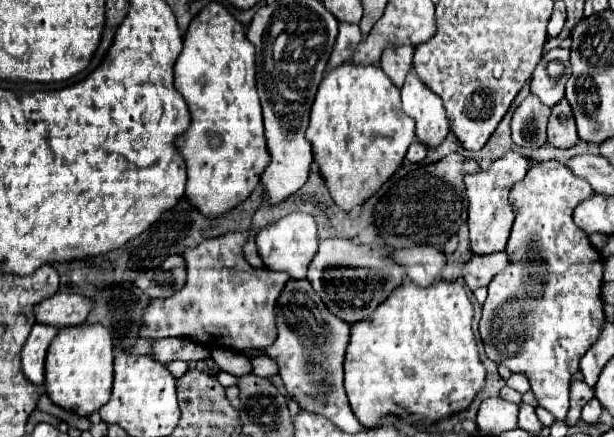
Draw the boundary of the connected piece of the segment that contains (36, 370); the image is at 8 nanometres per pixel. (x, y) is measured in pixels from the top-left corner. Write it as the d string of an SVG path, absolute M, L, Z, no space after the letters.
M35 324L23 346L23 352L21 352L23 374L33 384L43 384L43 360L45 360L49 344L57 336L57 332L59 332L59 328L53 328L47 324Z

